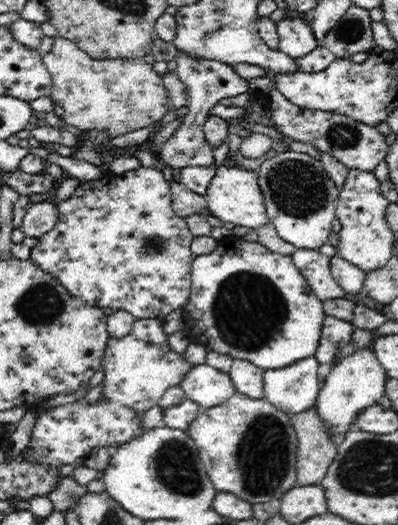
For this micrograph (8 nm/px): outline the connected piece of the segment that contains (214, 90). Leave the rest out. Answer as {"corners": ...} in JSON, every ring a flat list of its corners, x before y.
{"corners":[[177,54,176,57,177,67,175,73,179,79,186,85,188,89,187,107,188,112,185,114,184,123,174,135,165,142,164,148,161,150,161,162,169,165,172,169,184,168,187,166,200,166,200,167,216,167,214,154,212,151,215,147,210,146,206,140,205,132,203,131,204,123,210,110,216,106,220,100,224,98,231,98,239,94,248,92,249,85,245,79,238,76,227,64,206,59,192,59,190,55]]}

